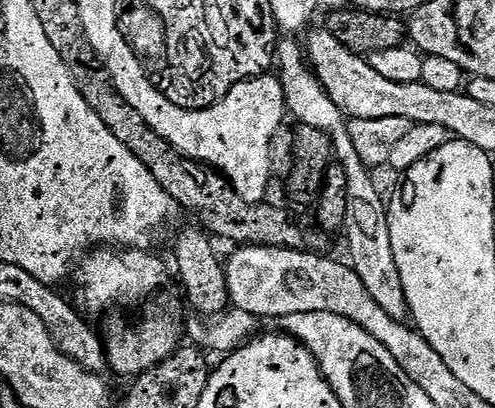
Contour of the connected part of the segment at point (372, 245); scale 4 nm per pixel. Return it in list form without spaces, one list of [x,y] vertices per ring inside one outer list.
[[[349,130],[340,132],[340,136],[336,136],[336,132],[330,133],[332,140],[332,149],[337,165],[343,167],[346,172],[347,190],[346,190],[346,216],[344,222],[344,235],[348,242],[348,258],[349,265],[362,279],[363,285],[374,302],[382,307],[382,310],[394,320],[405,321],[409,315],[408,303],[405,298],[405,287],[402,286],[401,274],[398,273],[398,264],[394,261],[394,250],[390,239],[390,226],[388,220],[387,203],[383,201],[375,182],[372,180],[371,171],[368,166],[362,162],[358,155],[358,150],[354,148],[354,144],[350,139]]]

